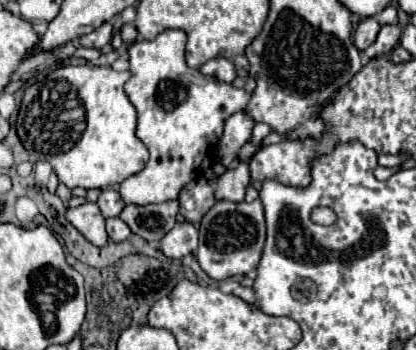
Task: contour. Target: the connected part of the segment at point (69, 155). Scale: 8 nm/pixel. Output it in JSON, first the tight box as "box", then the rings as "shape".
{"box":[17,66,149,188],"shape":[[[59,66],[51,70],[45,78],[35,80],[25,88],[19,116],[17,116],[17,136],[25,150],[29,152],[29,160],[45,160],[53,166],[59,182],[67,188],[117,188],[125,178],[143,170],[149,160],[149,152],[145,144],[135,136],[137,112],[135,106],[127,100],[123,90],[129,80],[129,72],[117,72],[111,66]]]}

